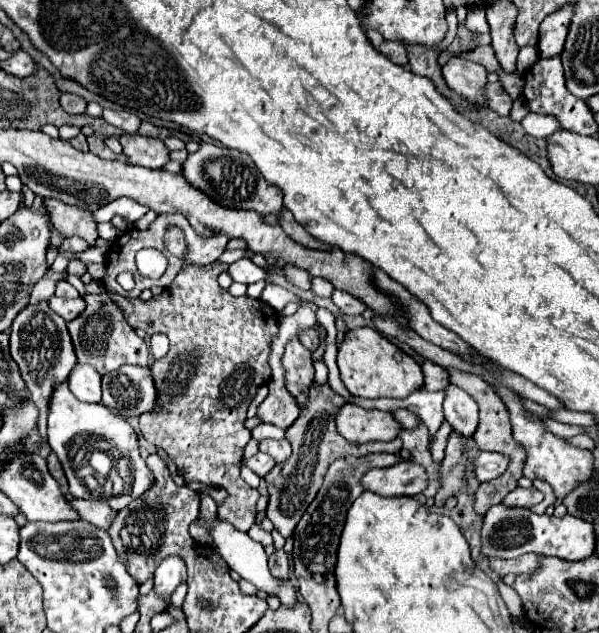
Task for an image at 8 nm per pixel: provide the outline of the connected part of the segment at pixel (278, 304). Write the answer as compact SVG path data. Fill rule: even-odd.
M267 283L261 299L263 299L265 303L269 303L271 307L275 307L277 311L281 311L281 309L283 309L287 303L291 303L291 301L295 301L295 303L301 305L301 299L299 299L293 291L287 291L287 289L283 289L283 287L279 287L279 285L273 285L273 283Z

